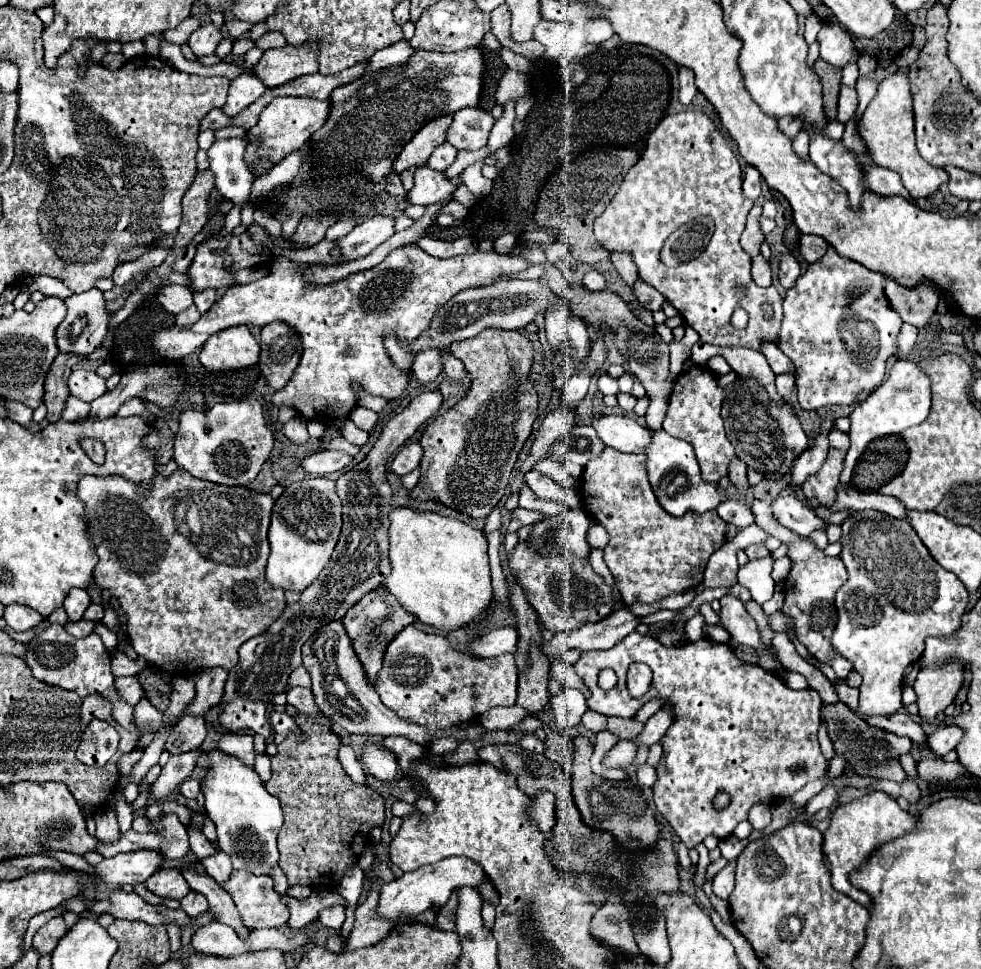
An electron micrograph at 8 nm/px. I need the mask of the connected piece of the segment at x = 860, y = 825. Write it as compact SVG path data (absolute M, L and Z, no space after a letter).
M871 792L851 802L835 806L831 812L831 824L827 832L823 832L823 856L827 870L831 872L831 886L837 892L851 896L861 906L869 908L869 896L861 890L855 890L855 886L849 882L849 872L853 872L853 868L859 868L863 860L879 844L885 844L887 840L893 840L895 836L909 832L913 826L915 826L915 818L909 812L903 812L897 806L897 802L889 798L885 792Z

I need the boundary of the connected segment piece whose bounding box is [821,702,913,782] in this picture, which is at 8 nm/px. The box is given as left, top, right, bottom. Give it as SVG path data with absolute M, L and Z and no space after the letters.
M839 702L835 706L823 704L821 712L827 720L827 732L829 732L829 738L833 742L835 752L843 754L847 758L847 764L853 772L857 772L861 776L875 776L879 780L889 778L889 780L901 782L905 778L903 768L899 764L899 754L911 752L911 748L913 748L913 744L907 736L897 736L897 734L869 726L857 714L853 714L843 702Z

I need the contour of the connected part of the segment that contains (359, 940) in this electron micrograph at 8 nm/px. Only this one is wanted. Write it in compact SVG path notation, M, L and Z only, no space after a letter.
M377 876L372 877L372 887L366 901L357 906L355 910L355 922L353 924L353 934L343 952L351 952L357 948L367 948L371 944L377 944L379 938L385 938L391 930L393 924L377 916L376 905L379 900L379 880Z

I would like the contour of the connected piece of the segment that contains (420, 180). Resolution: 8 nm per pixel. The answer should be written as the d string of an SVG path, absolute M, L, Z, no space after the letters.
M429 164L415 168L415 186L409 192L411 204L435 204L445 200L455 190L455 184L443 176L443 172L433 170Z

